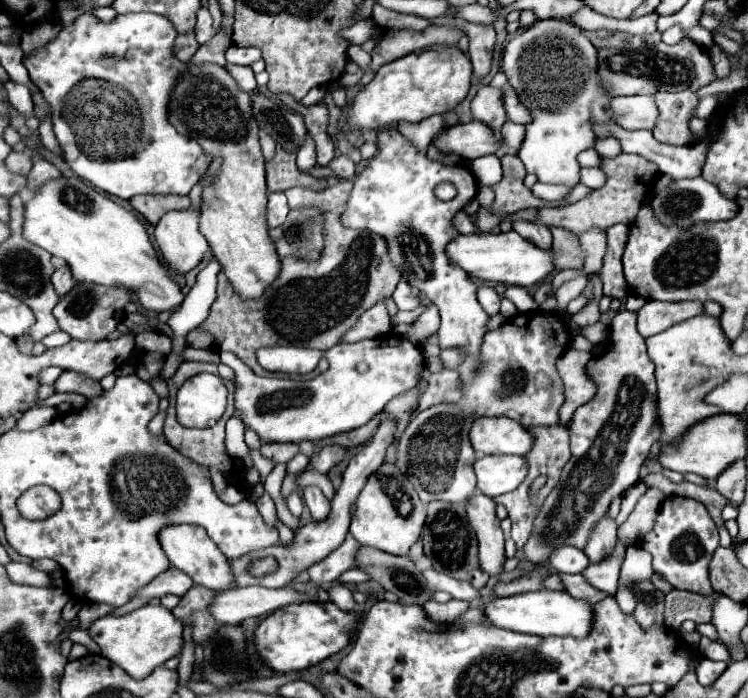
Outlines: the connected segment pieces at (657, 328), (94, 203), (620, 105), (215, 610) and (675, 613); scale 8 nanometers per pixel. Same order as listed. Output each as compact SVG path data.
M647 300L645 306L637 312L637 330L643 338L665 332L667 328L689 320L703 312L703 304L699 302L659 302Z
M77 176L53 180L25 202L23 236L67 260L77 282L127 288L137 296L139 306L155 312L175 310L183 302L183 292L169 268L161 264L145 224Z
M651 94L647 96L617 96L611 108L621 112L619 124L627 130L653 130L657 124L659 108Z
M247 586L219 592L211 604L211 613L222 624L241 624L245 618L265 616L289 604L301 604L309 600L313 600L309 594L297 592L289 586L279 590Z
M671 590L665 596L665 626L679 630L683 620L709 622L711 618L711 602L705 596L693 594L693 592L681 592Z

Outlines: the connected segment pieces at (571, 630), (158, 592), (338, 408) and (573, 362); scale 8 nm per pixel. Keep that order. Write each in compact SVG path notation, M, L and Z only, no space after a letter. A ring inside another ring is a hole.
M537 590L515 594L509 598L497 598L485 608L487 622L497 628L535 634L535 636L573 636L585 638L591 632L593 624L593 606L587 600L577 600L569 592L553 592L553 590Z
M169 568L163 574L159 574L157 578L153 578L145 588L141 588L140 592L125 606L116 608L111 612L115 616L125 615L153 600L153 598L161 598L165 594L175 594L175 596L183 596L189 588L193 586L193 580L183 574L177 568Z
M387 334L383 338L361 340L355 344L337 344L327 350L329 370L319 374L313 380L291 380L291 378L261 378L247 364L235 358L231 352L219 352L221 362L233 368L235 372L235 410L243 414L243 422L247 428L253 428L263 442L291 442L299 444L303 440L321 440L341 432L355 430L365 426L375 414L379 414L385 404L399 396L401 392L413 388L419 380L419 368L423 366L423 356L419 354L419 346L409 340Z
M568 348L557 361L557 370L563 378L565 402L559 412L559 422L569 424L575 408L595 396L595 386L587 378L586 364L592 358L590 352Z

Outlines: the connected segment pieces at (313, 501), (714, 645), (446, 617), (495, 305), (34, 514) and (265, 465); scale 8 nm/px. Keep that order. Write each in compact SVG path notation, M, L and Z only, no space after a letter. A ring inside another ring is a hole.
M307 486L307 488L303 488L303 500L305 500L305 504L309 506L311 516L313 516L315 520L325 520L325 518L327 518L331 504L329 504L329 500L323 496L321 488L317 488L317 486Z
M701 636L699 650L706 658L715 661L724 661L727 664L731 663L731 657L727 648L717 641L710 640L706 636Z
M429 600L423 604L423 610L427 612L429 620L433 620L437 624L451 624L463 610L467 610L467 606L469 604L463 600L449 600L445 604Z
M481 286L477 296L479 296L479 304L481 304L481 308L483 308L489 316L499 314L501 296L495 296L495 290L493 290L493 288L489 288L489 286Z
M33 486L17 500L19 512L31 520L43 520L61 508L61 496L49 486Z
M251 450L251 456L253 456L253 462L255 462L255 468L259 468L261 478L265 478L273 470L273 464L269 460L263 460L263 456L257 450Z

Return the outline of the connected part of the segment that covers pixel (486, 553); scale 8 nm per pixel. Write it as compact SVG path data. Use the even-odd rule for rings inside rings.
M481 492L475 494L475 500L467 502L469 524L473 526L479 540L479 566L489 576L503 574L505 548L503 548L503 530L495 516L495 502Z

